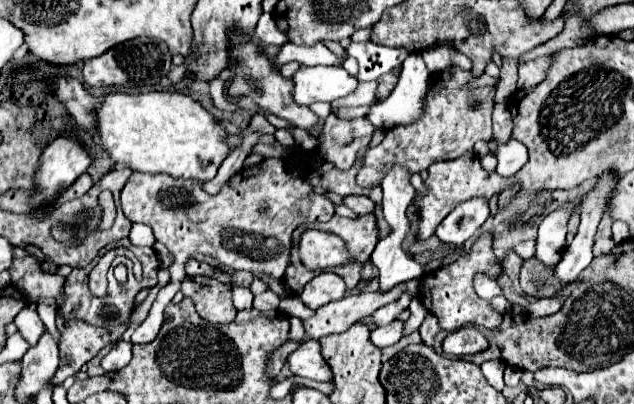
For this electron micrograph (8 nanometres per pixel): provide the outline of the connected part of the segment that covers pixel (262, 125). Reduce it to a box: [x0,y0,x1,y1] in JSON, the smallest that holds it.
[248,114,276,134]

